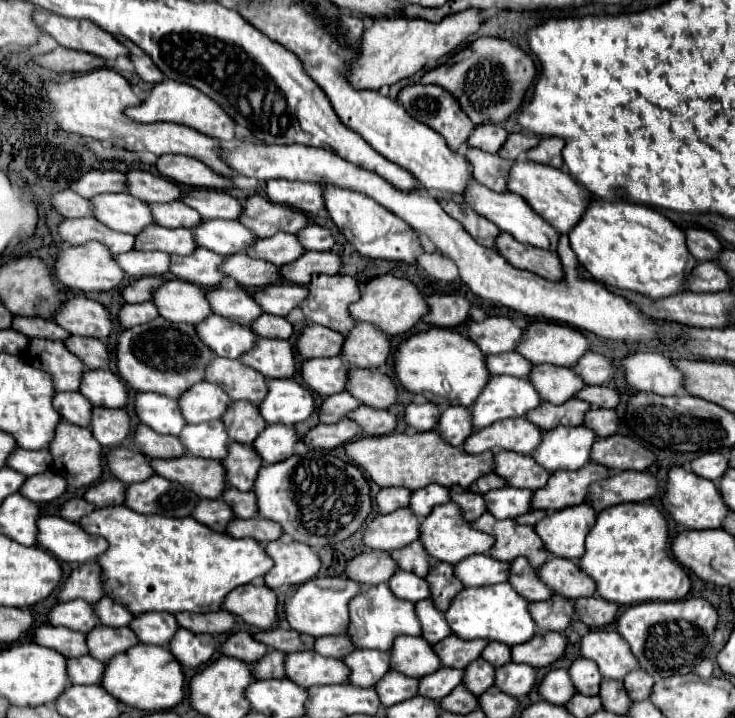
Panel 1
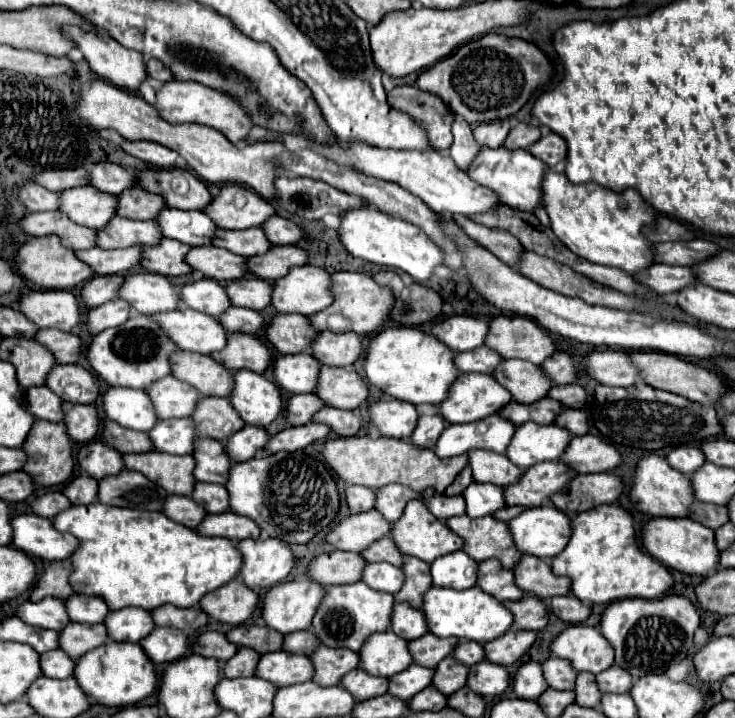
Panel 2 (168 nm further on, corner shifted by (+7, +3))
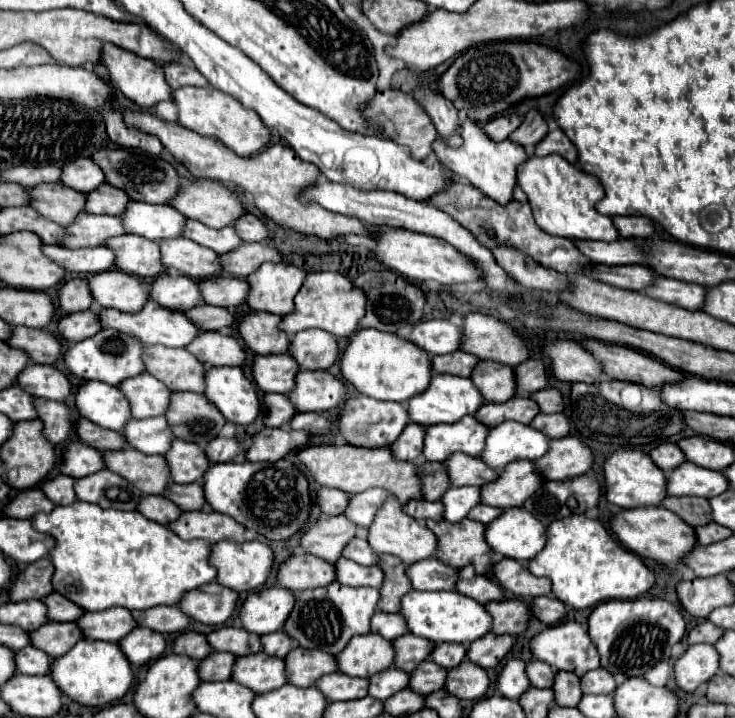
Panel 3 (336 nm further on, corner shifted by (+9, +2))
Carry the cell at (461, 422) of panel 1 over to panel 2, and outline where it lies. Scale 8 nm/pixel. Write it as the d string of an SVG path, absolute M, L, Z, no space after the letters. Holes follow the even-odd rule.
M441 414L421 416L419 424L409 440L419 448L433 448L435 440L439 440L439 434L445 430L445 426L447 426L447 422L443 420Z

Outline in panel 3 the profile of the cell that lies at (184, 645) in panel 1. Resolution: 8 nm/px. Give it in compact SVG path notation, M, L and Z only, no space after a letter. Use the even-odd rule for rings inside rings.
M135 627L117 645L125 651L125 657L133 665L147 665L149 661L155 661L167 647L165 637L157 631L149 631L147 627Z

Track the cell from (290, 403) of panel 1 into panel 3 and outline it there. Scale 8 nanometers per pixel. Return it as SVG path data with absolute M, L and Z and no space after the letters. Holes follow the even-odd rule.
M209 367L203 393L231 423L249 425L261 411L255 385L243 375L241 367Z

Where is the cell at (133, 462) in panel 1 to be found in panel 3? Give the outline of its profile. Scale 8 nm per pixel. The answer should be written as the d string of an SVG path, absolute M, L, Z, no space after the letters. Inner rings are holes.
M75 441L75 443L69 443L69 451L63 453L59 471L73 479L81 479L103 467L105 467L103 453L99 453L97 449L85 445L81 441Z

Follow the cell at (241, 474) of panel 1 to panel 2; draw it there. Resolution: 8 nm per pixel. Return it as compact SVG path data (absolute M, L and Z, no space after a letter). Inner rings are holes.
M197 438L193 458L197 460L195 466L197 482L227 484L233 462L231 458L227 458L227 452L223 450L221 442L215 442L213 438Z

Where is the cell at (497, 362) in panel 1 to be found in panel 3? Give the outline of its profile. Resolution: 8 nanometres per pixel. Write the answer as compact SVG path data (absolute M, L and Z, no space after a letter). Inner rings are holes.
M453 351L447 355L435 355L431 357L433 363L433 371L435 373L451 373L457 377L469 377L473 367L477 365L477 357L463 353L463 351Z

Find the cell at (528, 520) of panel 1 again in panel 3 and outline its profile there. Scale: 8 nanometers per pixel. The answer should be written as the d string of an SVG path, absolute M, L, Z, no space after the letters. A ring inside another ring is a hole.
M477 505L477 507L469 513L469 519L473 519L473 521L479 521L479 523L487 525L487 523L491 523L493 519L497 519L497 515L501 515L501 513L503 513L503 511L501 511L501 509L497 509L497 507Z

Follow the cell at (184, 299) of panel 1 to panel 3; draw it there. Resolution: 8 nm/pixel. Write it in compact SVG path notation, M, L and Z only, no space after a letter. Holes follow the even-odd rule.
M117 269L101 271L101 275L89 275L87 279L89 279L89 291L93 291L93 301L97 305L101 305L101 307L113 307L113 309L119 309L119 311L135 313L149 299L149 287L141 279L137 279L137 277L129 275L129 273L117 271Z

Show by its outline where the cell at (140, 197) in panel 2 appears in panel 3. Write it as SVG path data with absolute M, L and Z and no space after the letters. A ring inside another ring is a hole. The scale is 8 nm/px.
M109 183L97 187L97 191L91 191L89 195L85 195L85 199L85 211L97 215L121 215L125 211L125 205L129 203L125 191Z

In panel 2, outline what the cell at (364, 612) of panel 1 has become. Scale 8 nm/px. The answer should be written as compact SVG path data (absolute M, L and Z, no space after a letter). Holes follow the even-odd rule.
M365 582L345 584L345 586L331 586L327 590L327 596L323 598L311 630L317 634L319 642L331 648L351 648L355 652L361 650L363 642L375 634L385 632L391 628L391 614L393 614L395 598L387 592L371 590Z

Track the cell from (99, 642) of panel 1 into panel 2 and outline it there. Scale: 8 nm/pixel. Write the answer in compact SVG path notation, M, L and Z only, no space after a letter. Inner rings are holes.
M67 624L59 636L61 650L65 650L73 660L79 660L89 650L103 646L109 640L107 628L103 624Z

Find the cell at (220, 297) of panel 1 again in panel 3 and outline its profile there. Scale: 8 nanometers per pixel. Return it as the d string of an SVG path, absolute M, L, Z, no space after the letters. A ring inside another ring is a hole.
M161 273L151 283L151 301L159 303L161 307L169 307L173 311L187 311L195 305L201 305L201 293L193 279L189 277L171 277Z

